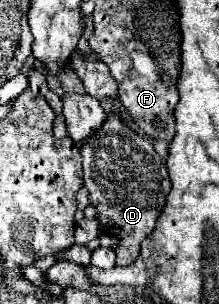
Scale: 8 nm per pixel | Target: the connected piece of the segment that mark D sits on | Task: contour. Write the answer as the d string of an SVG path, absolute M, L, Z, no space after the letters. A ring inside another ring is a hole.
M108 113L102 127L82 143L84 187L90 191L90 203L96 207L96 223L104 233L118 239L112 247L116 265L128 267L140 253L140 243L154 231L160 211L170 193L170 177L162 157L154 151L148 137L132 131L120 113Z

